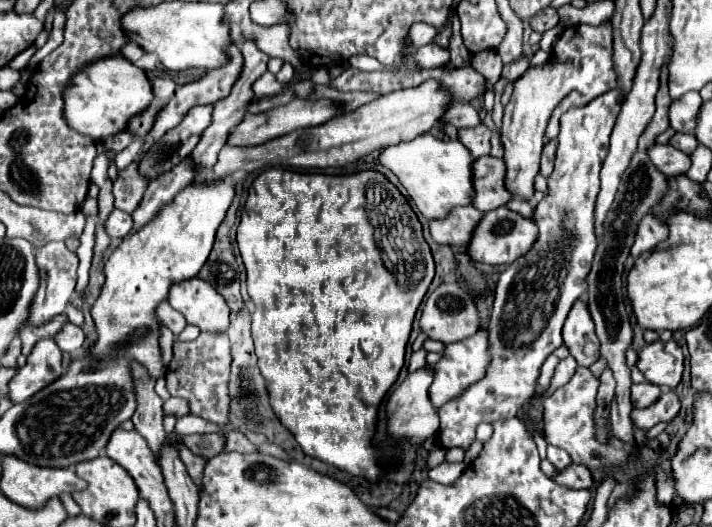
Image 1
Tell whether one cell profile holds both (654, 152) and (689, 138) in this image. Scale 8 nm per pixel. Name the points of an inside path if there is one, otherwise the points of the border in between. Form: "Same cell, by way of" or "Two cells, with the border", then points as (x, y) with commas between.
Two cells, with the border (669, 144), (671, 144), (673, 147), (676, 147), (677, 149), (680, 149), (681, 151), (683, 151), (683, 153), (686, 153), (690, 156)

